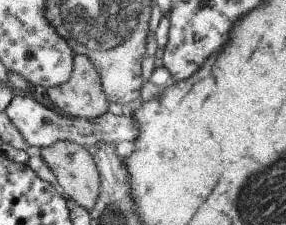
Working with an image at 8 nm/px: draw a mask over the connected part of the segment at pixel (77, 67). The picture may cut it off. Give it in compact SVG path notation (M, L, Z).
M84 54L73 55L72 73L66 83L45 90L50 105L70 117L94 119L108 107L98 71Z

